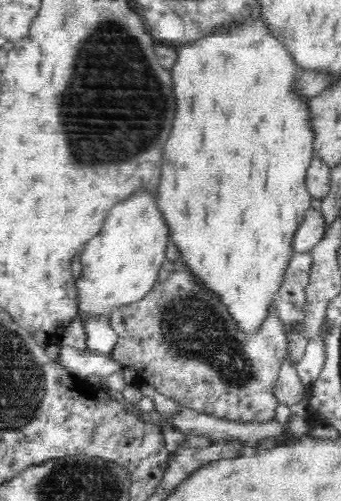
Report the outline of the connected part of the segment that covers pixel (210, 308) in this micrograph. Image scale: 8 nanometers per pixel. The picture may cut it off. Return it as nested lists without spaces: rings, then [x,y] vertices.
[[[166,259],[161,263],[153,288],[141,300],[111,314],[110,325],[117,333],[111,357],[123,367],[129,367],[139,379],[163,396],[179,401],[186,408],[220,419],[246,423],[275,418],[275,410],[280,402],[274,391],[287,345],[275,306],[257,334],[244,335],[228,318],[223,305],[201,290],[181,262]]]

